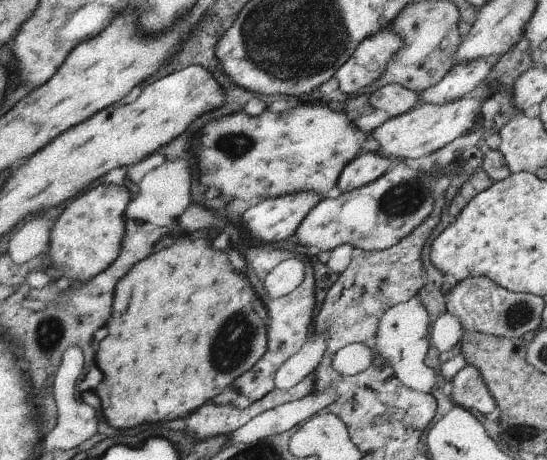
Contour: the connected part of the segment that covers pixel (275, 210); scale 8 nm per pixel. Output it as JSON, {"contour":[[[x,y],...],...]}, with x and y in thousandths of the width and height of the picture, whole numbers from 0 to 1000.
{"contour":[[[580,415],[488,430],[444,465],[444,483],[466,522],[499,530],[532,517],[572,450],[590,433]]]}

